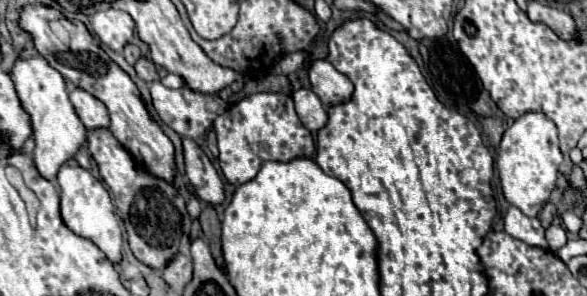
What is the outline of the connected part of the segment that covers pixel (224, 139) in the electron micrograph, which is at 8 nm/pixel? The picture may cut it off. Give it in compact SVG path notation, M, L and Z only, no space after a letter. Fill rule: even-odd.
M252 94L216 118L214 132L218 136L220 168L226 182L232 186L250 182L264 160L288 162L294 158L312 158L316 152L314 138L300 122L290 94Z

